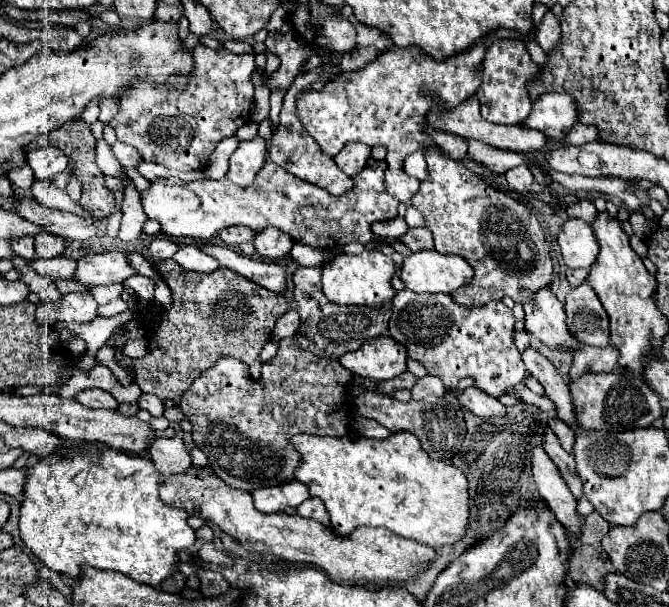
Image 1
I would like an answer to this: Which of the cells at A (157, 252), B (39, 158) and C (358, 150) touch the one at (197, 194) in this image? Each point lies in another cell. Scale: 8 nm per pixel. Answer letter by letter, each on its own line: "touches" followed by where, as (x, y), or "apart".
A: touches (169, 236)
B: apart
C: touches (362, 168)

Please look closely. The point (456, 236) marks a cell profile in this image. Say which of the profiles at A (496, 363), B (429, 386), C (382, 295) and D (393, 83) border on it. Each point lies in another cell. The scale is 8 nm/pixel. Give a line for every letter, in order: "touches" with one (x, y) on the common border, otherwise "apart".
A: touches (471, 305)
B: apart
C: apart
D: touches (415, 194)

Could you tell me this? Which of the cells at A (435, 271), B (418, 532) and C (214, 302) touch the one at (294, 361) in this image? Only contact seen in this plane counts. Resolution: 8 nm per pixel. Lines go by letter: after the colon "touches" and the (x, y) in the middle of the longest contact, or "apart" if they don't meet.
A: apart
B: touches (311, 434)
C: touches (229, 356)

